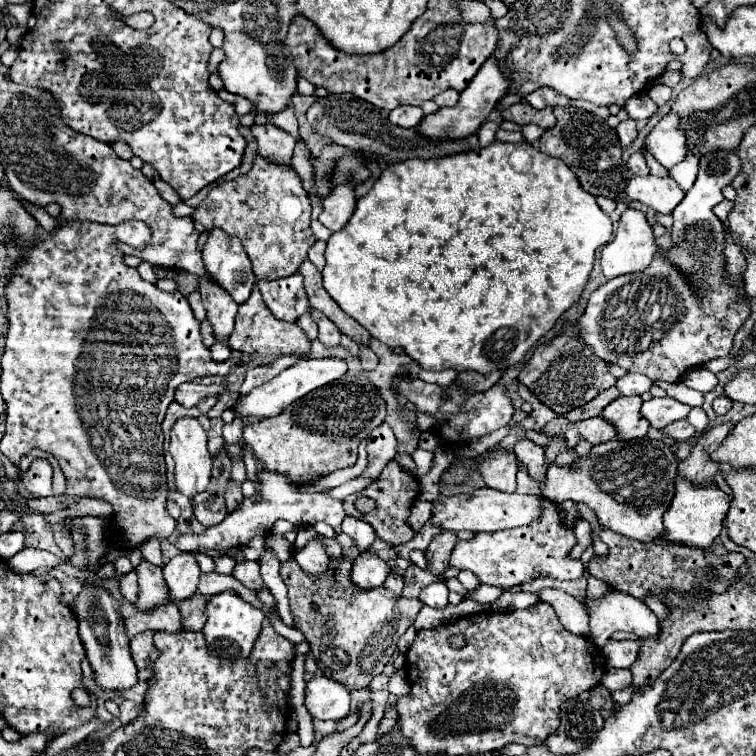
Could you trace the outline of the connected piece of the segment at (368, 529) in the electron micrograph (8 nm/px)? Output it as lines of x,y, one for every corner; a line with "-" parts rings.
346,516
346,520
342,522
342,532
346,532
358,546
360,552
370,550
372,542
374,542
374,528
370,524
366,524
360,518
354,516

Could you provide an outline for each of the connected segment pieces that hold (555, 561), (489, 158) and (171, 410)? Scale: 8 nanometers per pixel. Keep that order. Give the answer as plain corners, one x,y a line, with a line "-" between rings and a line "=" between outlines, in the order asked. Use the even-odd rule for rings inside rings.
542,498
542,516
534,520
534,524
498,530
498,532
480,532
470,540
458,540
456,548
450,556
450,566
458,570
474,572
482,584
494,584
502,588
512,588
532,580
536,570
546,572
550,578
574,580
584,574
584,566
580,558
570,558
572,548
576,546
576,536
570,528
562,526
558,516
558,506
546,498
=
494,142
480,152
468,152
458,156
446,156
438,160
404,160
396,164
388,164
380,178
374,182
370,192
362,196
356,204
356,212
348,220
348,224
330,236
328,246
324,250
326,266
322,270
324,290
334,298
342,310
352,316
358,324
362,324
372,338
380,340
390,348
402,348
406,356
418,362
424,370
446,370
452,368
456,372
474,370
480,374
490,374
494,370
504,370
516,366
526,352
556,324
556,320
580,298
588,276
592,272
592,262
596,248
604,246
612,238
612,220
606,212
602,212
596,204
596,198
584,192
570,168
562,164
562,160
554,160
536,150
530,152
532,166
528,172
516,172
508,156
514,152
514,144
=
172,402
167,411
166,411
166,414
165,414
165,417
164,417
164,420
161,424
161,427
162,427
162,431
163,431
163,435
164,435
164,444
163,444
163,448
164,448
164,458
165,458
165,462
166,462
166,466
167,466
167,472
166,472
166,476
167,476
167,480
168,480
168,464
174,464
174,470
175,470
175,463
174,463
174,460
172,458
172,456
170,455
170,453
167,451
169,450
169,444
170,444
170,430
171,430
171,427
172,427
172,424
174,424
174,422
182,417
182,416
194,416
194,417
200,417
201,416
201,413
199,413
199,410
197,407
193,407
191,409
187,409
187,408
184,408
183,406
180,406
180,404
178,404
177,402

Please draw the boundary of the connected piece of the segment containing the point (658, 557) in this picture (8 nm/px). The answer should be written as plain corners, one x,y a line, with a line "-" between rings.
606,528
600,532
600,540
610,548
610,554
604,560
594,558
590,562
590,574
638,600
642,600
646,594
656,594
660,600
664,600
666,588
672,588
678,592
692,592
696,586
708,586
708,588
714,588
716,592
724,592
738,576
738,568
746,560
740,552
716,556
708,550
680,546
680,544
672,544
672,546
642,544
638,540
630,540

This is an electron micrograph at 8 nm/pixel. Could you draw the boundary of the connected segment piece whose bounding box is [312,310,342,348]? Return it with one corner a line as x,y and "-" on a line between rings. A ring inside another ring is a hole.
312,310
312,316
314,316
316,324
318,324
318,340
320,340
326,348
340,346
342,334
340,334
338,326
336,326
332,320
328,320
328,318
326,318
322,312
318,312
318,310

